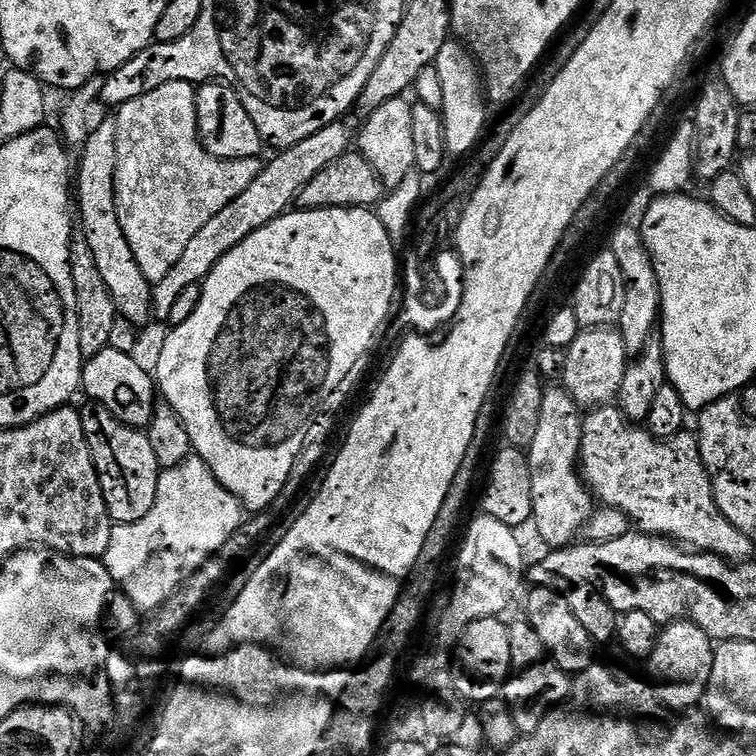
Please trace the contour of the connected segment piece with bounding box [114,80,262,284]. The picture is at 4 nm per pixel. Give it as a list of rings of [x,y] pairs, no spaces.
[[[171,80],[134,102],[115,109],[118,138],[116,205],[122,234],[134,250],[138,267],[152,284],[166,278],[170,266],[182,258],[190,238],[218,214],[254,178],[262,167],[259,159],[219,160],[202,146],[195,119],[184,124],[184,100],[195,101],[196,88],[187,80]]]

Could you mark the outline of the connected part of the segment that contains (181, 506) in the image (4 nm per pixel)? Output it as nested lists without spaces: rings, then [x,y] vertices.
[[[193,458],[182,462],[182,466],[161,471],[158,494],[154,498],[154,506],[150,506],[150,514],[133,524],[115,525],[110,534],[110,546],[102,559],[110,578],[128,599],[129,605],[151,614],[161,608],[175,594],[180,583],[190,578],[206,558],[213,556],[238,531],[245,516],[245,509],[241,508],[238,498],[221,486],[206,462]]]

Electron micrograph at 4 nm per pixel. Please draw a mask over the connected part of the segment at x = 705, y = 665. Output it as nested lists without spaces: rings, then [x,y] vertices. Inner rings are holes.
[[[687,622],[669,624],[661,631],[654,654],[646,664],[652,671],[650,680],[660,703],[677,714],[687,713],[703,701],[713,666],[714,642],[701,628]]]

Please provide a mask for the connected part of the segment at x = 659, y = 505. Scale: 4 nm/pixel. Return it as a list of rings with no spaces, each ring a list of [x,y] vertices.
[[[597,406],[583,417],[579,471],[583,481],[601,505],[622,510],[639,531],[650,536],[662,536],[697,552],[710,552],[729,562],[748,562],[753,559],[754,542],[742,534],[718,510],[712,483],[702,462],[700,442],[691,431],[685,430],[668,440],[658,440],[647,427],[631,424],[615,406]]]

